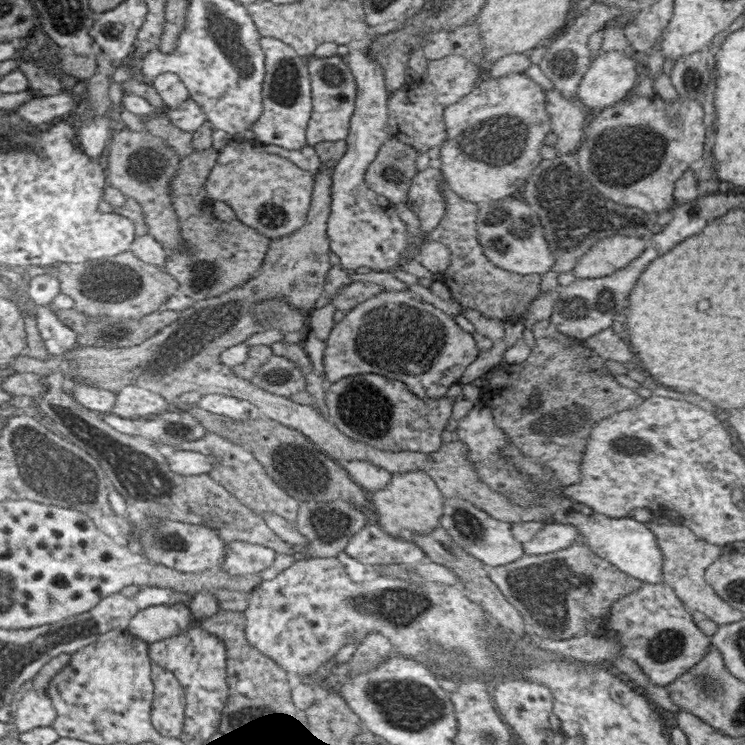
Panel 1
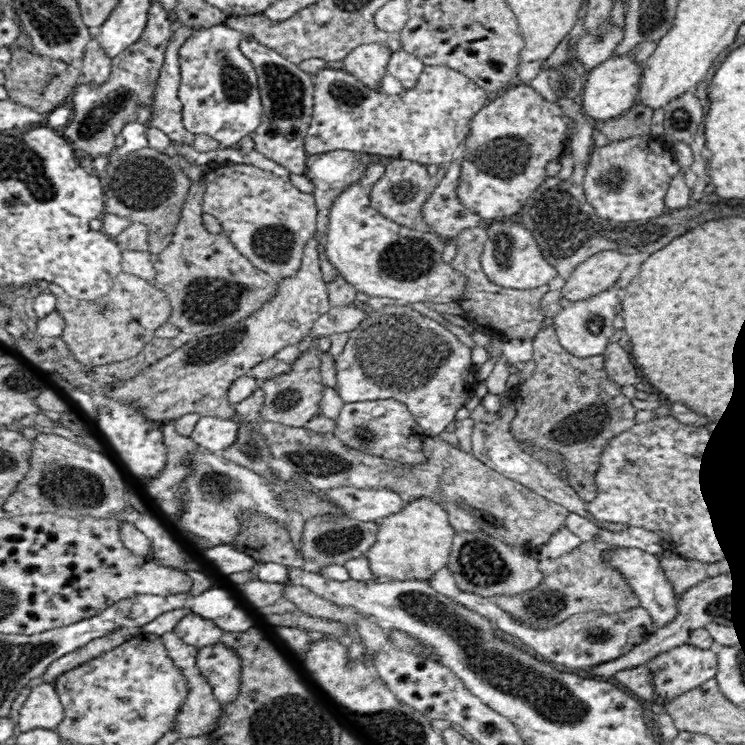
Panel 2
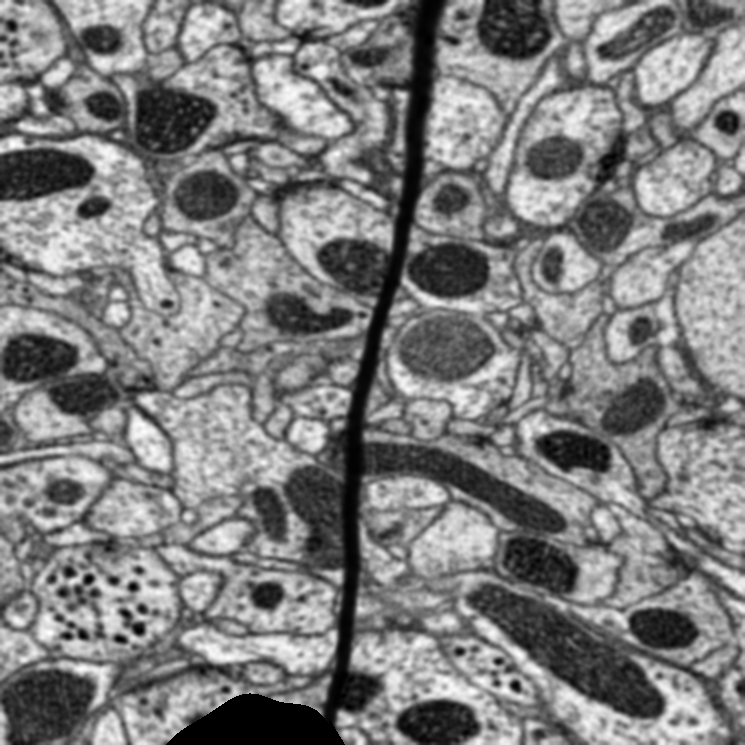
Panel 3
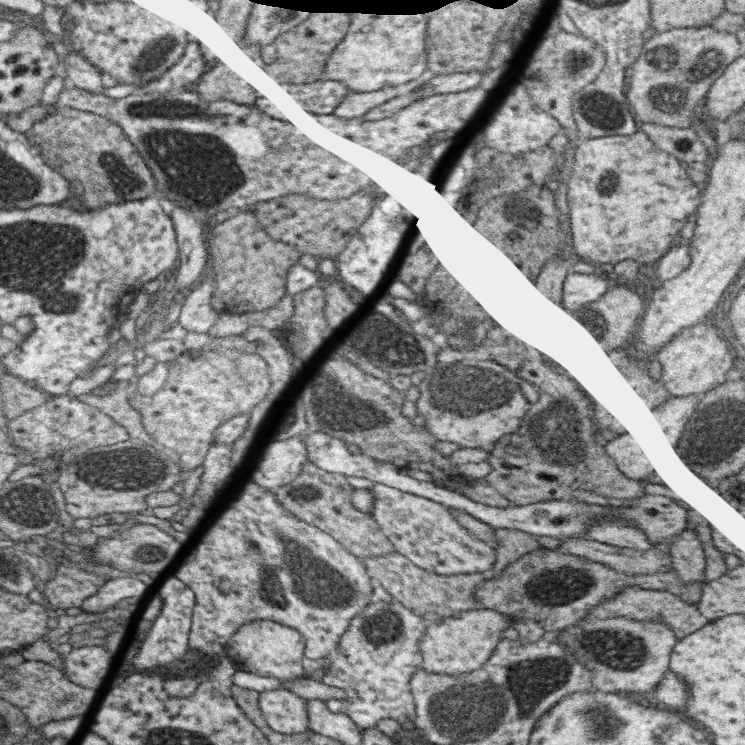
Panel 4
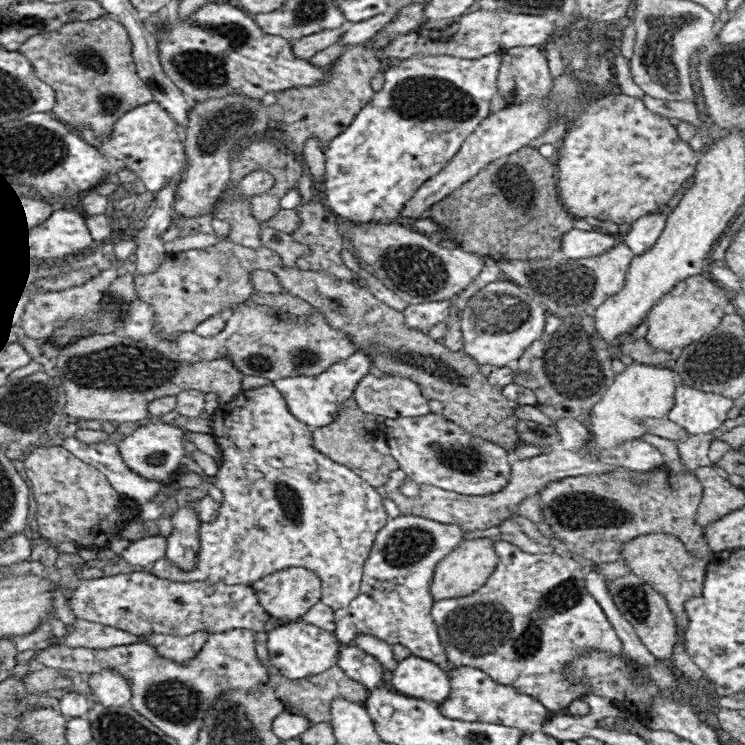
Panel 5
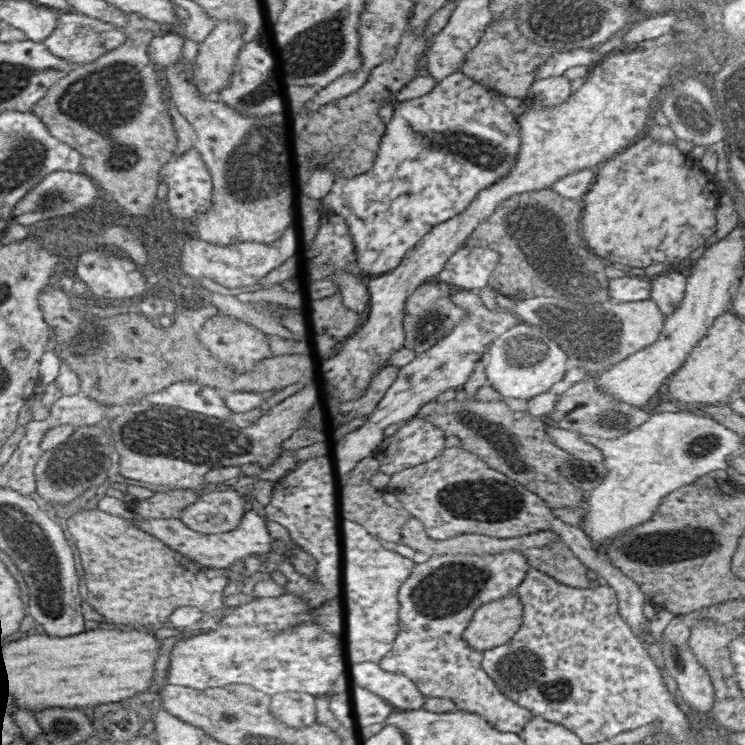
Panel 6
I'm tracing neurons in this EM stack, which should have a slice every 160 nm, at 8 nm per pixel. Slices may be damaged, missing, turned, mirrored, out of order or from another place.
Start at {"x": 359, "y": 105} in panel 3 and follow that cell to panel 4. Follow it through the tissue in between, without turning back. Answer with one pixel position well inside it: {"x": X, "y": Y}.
{"x": 318, "y": 99}

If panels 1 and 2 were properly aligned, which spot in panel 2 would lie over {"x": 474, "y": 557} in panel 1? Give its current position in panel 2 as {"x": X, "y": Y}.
{"x": 473, "y": 577}

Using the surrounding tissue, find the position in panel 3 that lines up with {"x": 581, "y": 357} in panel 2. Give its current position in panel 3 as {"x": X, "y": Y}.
{"x": 618, "y": 354}

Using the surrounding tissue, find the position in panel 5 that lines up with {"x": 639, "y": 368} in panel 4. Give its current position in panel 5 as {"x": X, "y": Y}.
{"x": 625, "y": 314}

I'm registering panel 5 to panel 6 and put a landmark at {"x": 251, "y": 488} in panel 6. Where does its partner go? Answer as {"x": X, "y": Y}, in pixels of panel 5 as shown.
{"x": 209, "y": 415}

